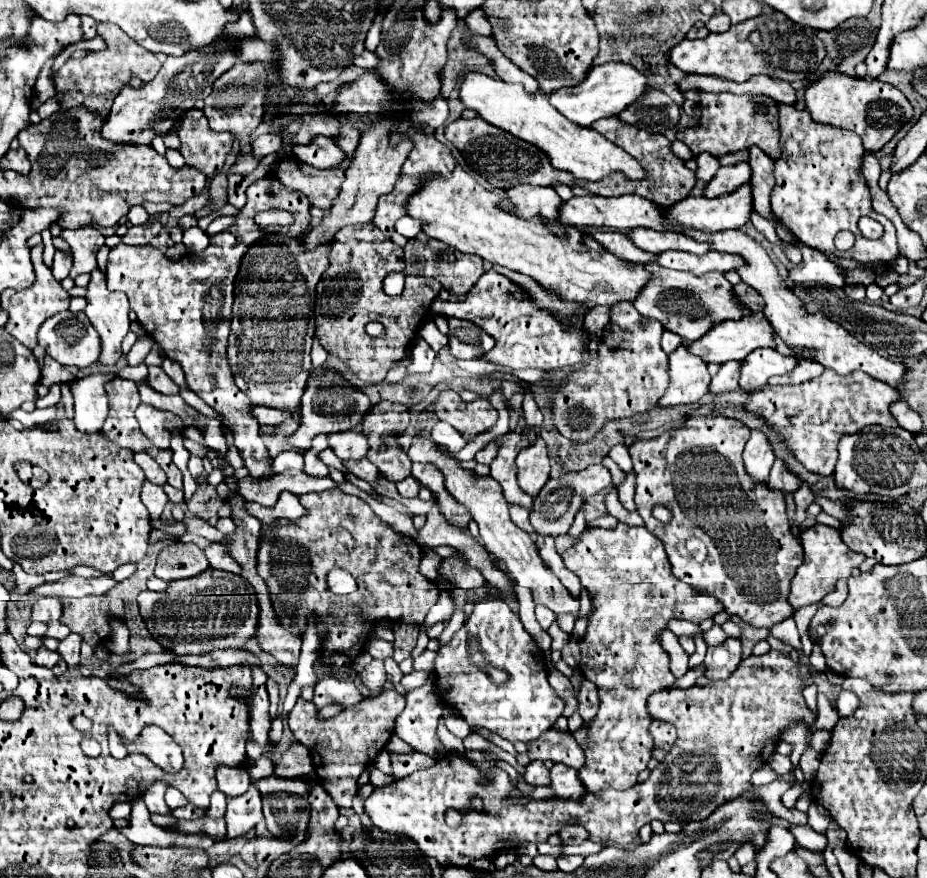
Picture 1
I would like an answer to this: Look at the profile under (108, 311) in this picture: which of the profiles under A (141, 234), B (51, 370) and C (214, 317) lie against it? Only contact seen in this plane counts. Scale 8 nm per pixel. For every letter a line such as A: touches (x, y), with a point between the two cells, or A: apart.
A: apart
B: apart
C: touches (117, 291)

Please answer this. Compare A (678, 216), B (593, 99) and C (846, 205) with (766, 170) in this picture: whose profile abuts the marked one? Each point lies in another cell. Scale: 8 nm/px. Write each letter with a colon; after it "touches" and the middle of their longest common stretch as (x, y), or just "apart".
A: touches (752, 195)
B: apart
C: touches (771, 191)

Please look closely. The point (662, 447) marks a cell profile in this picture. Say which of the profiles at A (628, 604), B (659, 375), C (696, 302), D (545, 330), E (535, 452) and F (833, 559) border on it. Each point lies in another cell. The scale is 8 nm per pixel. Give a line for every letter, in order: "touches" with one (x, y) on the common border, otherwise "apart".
A: touches (676, 576)
B: apart
C: apart
D: apart
E: apart
F: touches (795, 574)

